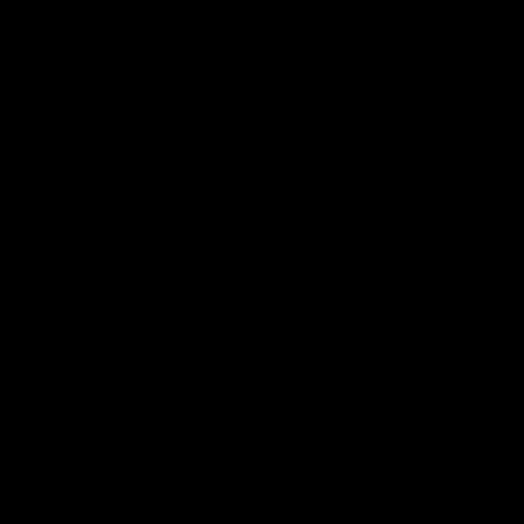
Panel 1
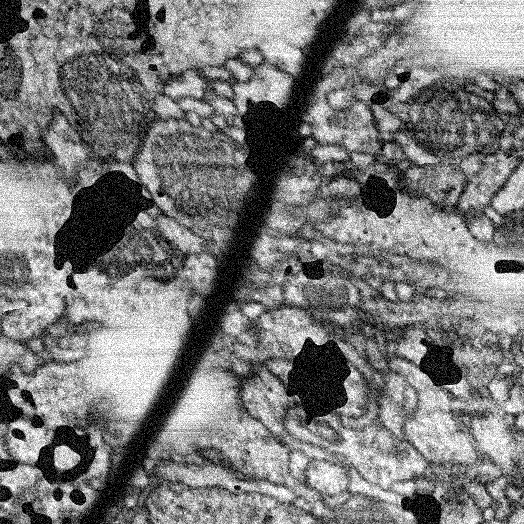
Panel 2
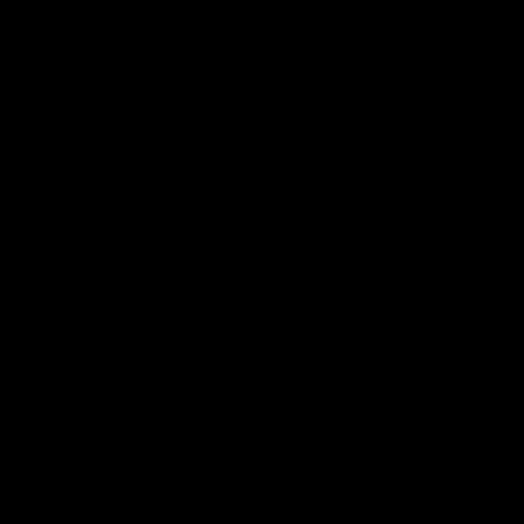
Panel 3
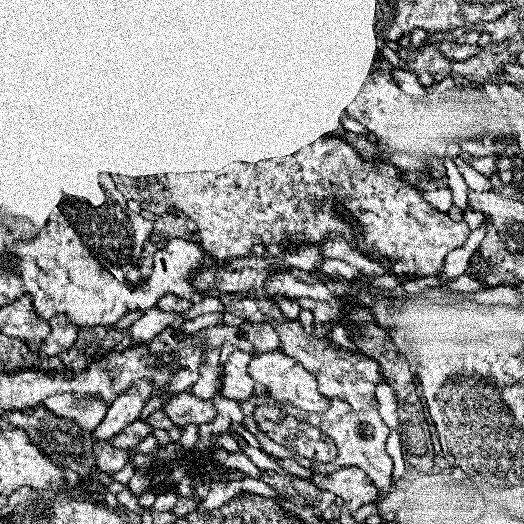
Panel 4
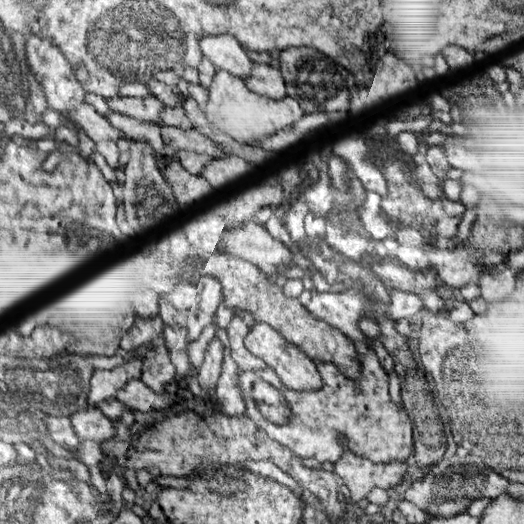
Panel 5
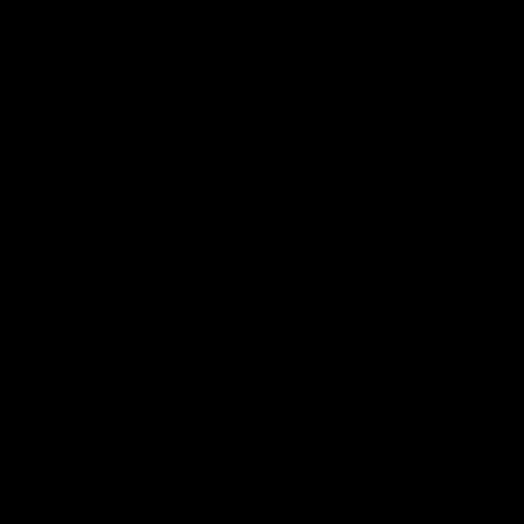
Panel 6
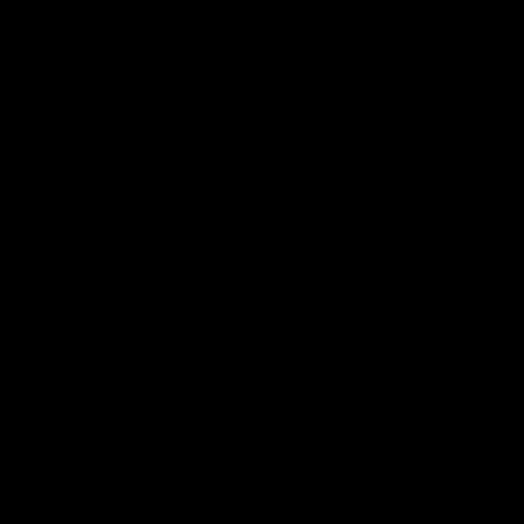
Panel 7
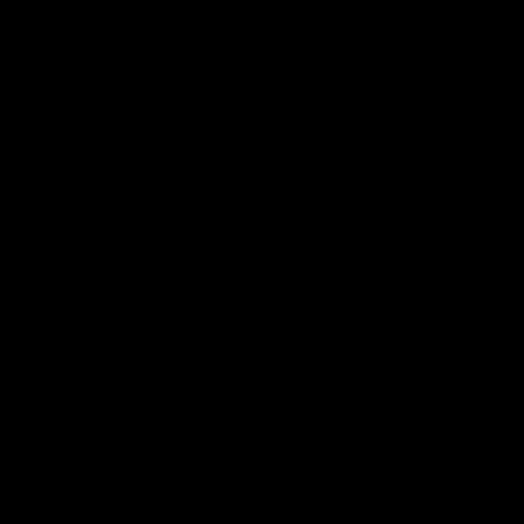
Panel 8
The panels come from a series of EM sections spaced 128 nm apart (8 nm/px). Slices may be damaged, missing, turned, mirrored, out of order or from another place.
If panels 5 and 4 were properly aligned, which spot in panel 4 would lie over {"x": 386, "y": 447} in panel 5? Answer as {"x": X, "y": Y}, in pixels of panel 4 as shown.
{"x": 376, "y": 463}

